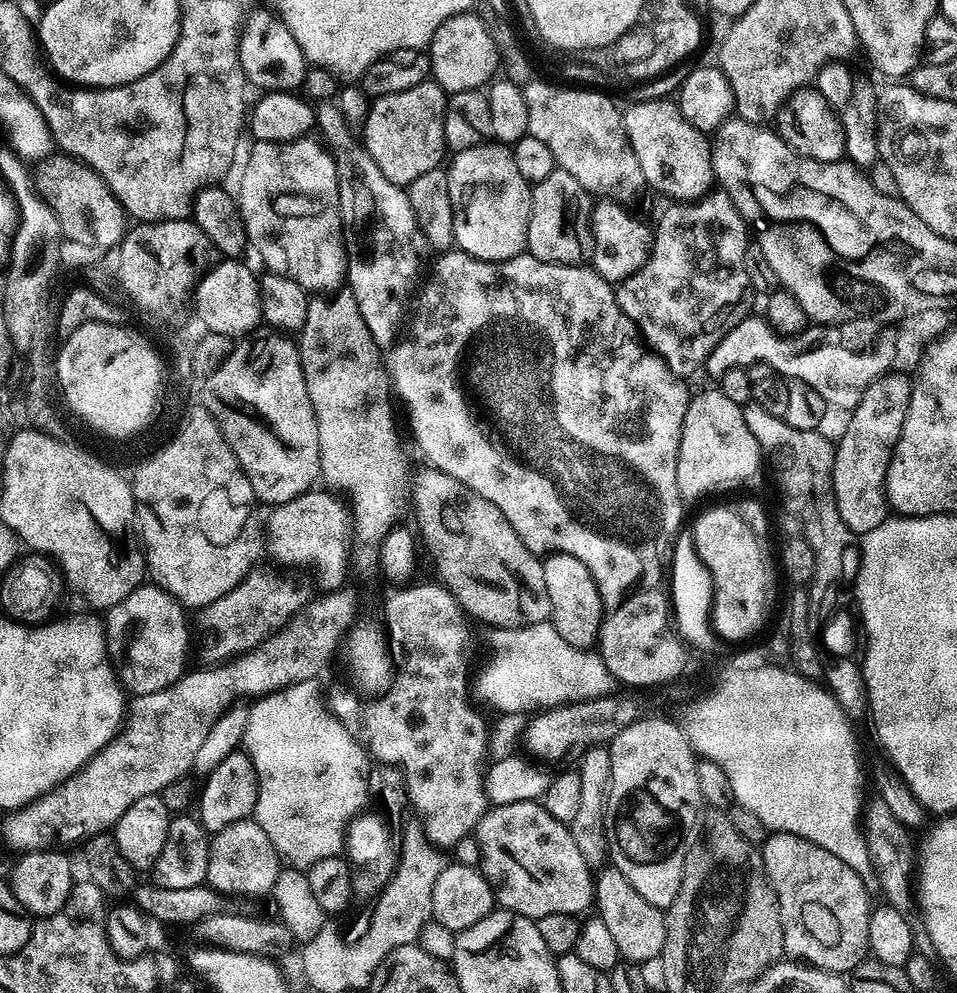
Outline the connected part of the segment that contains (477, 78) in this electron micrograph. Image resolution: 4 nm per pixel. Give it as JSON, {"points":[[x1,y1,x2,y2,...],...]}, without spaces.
{"points":[[471,11,446,18,446,22,438,26,426,51,432,63,431,79,441,84,448,94,483,89,501,67,500,56,496,52,494,42,490,40,486,28,481,27,478,18]]}

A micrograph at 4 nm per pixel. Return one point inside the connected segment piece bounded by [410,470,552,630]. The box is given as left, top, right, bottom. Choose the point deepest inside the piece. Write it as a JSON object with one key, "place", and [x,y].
{"place":[497,580]}

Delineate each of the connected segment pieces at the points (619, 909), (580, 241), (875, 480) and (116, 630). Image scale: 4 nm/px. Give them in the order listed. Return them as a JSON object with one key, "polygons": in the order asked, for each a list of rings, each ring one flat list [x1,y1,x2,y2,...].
{"polygons":[[[611,866,604,867,601,867,601,872,597,871,594,876,595,911,610,929,621,957,634,964,647,965,647,960,655,961,659,957,666,940,664,912,646,902,646,898,642,898,642,894,638,894,638,890,634,890,634,886,626,882,626,874,622,874,622,870]],[[556,167,546,178,542,178,542,182,533,184,527,246,530,255,551,264,587,265,594,250,593,203,592,193,585,190,574,174,561,168]],[[889,371,880,376,862,394,858,406,851,409,848,425,840,436,840,444,835,445,836,457,832,471,832,489,836,495,836,509,840,511,842,522,855,534,863,534,882,526,884,520,889,519,890,505,886,495,888,482,888,467,892,461,892,451,896,449,898,438,902,434,902,422,906,422,906,414,912,397,913,381,908,380,900,372]],[[151,582,141,584,126,594,118,606,107,609,103,622,108,655,116,662,124,660,122,683,133,697,166,690,189,671,188,647,194,644,190,616,184,605,179,604,166,589,157,588]]]}

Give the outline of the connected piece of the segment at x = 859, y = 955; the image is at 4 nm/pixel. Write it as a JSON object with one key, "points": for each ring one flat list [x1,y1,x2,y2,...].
{"points":[[787,830,773,831,762,845,762,855,768,881,778,898,785,957,789,961,803,962,824,972,851,973,869,955,868,935,873,905,868,904,870,893,862,878,858,878,858,874,854,874,846,862,834,858,830,850,822,850,822,846,814,846,814,842,806,842,806,838,798,838]]}

